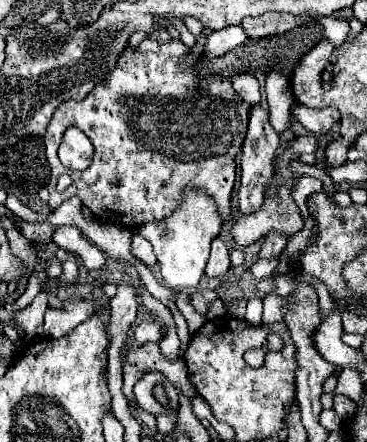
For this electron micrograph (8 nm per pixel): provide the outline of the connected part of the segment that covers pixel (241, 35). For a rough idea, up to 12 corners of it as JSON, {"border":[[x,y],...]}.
{"border":[[241,26],[207,36],[203,58],[221,56],[245,40]]}

